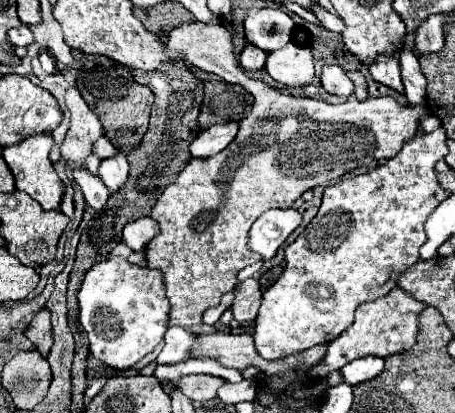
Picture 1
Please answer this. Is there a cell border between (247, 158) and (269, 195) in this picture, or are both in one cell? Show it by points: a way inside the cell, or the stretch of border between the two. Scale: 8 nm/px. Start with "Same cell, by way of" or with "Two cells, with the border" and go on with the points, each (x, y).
Same cell, by way of (263, 174)

